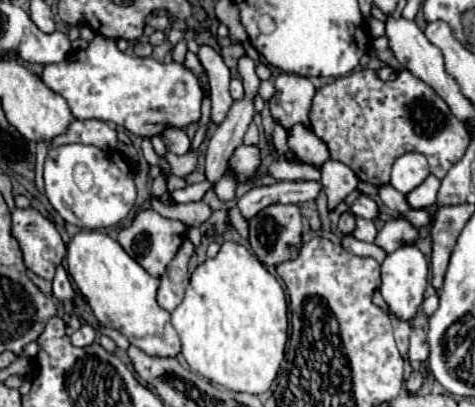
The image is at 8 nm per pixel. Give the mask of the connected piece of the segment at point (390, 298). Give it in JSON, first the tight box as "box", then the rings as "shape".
{"box":[382,246,428,320],"shape":[[[402,246],[396,252],[388,254],[382,262],[382,298],[388,304],[388,312],[394,314],[398,320],[412,320],[422,306],[424,292],[428,286],[428,262],[424,254],[416,246]]]}

